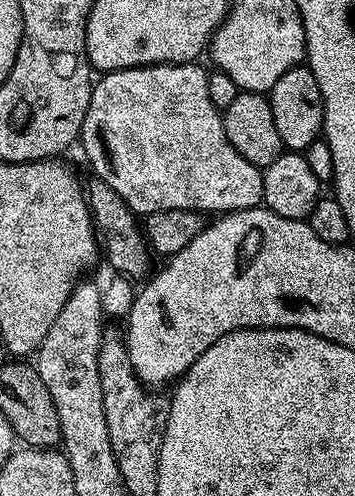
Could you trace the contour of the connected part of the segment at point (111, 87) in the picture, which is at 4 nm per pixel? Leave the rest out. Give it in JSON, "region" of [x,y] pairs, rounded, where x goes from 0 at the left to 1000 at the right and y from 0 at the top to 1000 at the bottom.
{"region":[[[561,129],[527,131],[406,131],[397,139],[324,139],[315,147],[293,147],[262,169],[254,192],[254,216],[242,216],[242,240],[225,258],[223,290],[237,290],[237,308],[259,331],[259,341],[279,363],[301,373],[361,411],[361,419],[386,433],[439,429],[451,421],[549,421],[555,429],[577,433],[628,433],[668,429],[685,421],[724,419],[744,401],[744,353],[730,333],[710,333],[637,280],[631,262],[631,238],[623,222],[592,200],[592,175],[586,173],[586,147],[561,139]]]}

